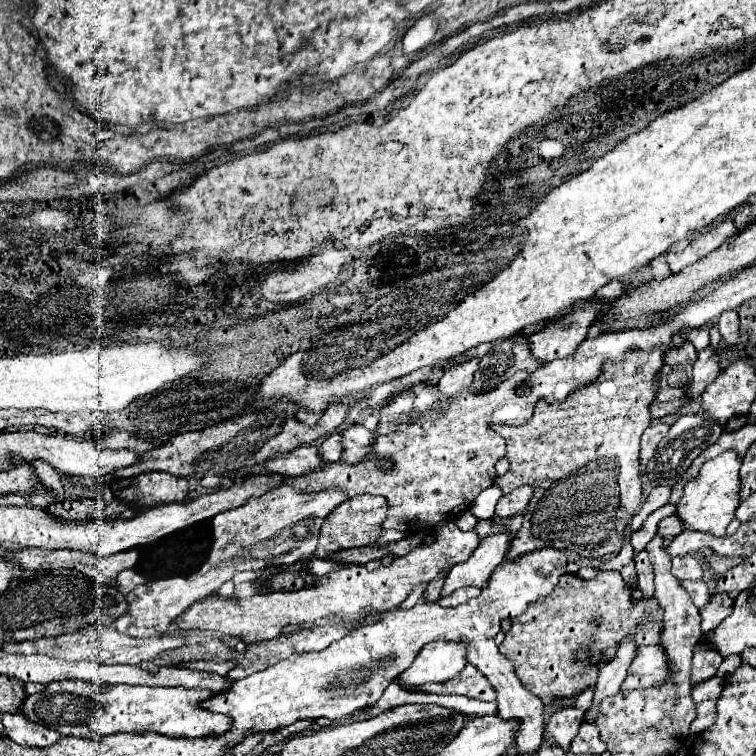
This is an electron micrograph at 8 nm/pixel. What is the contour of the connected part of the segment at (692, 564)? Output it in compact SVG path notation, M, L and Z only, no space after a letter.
M681 555L681 557L673 557L671 559L671 573L677 579L701 579L703 571L701 565L691 557L691 555Z

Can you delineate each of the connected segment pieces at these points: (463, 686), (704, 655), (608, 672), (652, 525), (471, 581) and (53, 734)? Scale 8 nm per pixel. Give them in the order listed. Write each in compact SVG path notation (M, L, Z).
M465 667L457 677L445 683L437 683L437 685L425 683L419 687L407 687L401 681L397 681L397 685L405 691L421 691L421 693L437 693L437 695L465 695L479 701L493 701L497 697L489 681L485 681L485 675L479 673L475 667Z
M699 643L695 647L695 657L693 657L693 665L691 665L691 683L701 683L707 681L709 677L713 677L721 665L723 657L707 643Z
M633 635L629 637L623 637L617 653L613 659L609 659L603 667L601 667L601 673L599 673L599 679L597 679L597 687L595 687L595 699L593 699L593 709L585 711L585 721L595 721L597 717L597 705L603 701L603 697L607 695L613 695L619 691L621 683L625 681L627 677L627 669L633 661L637 653L637 645L635 645L635 639Z
M667 503L667 505L663 505L661 509L657 509L655 513L651 513L651 515L647 517L647 521L643 523L643 527L631 535L631 545L633 545L633 551L635 551L635 553L641 553L641 551L645 549L645 545L653 539L659 521L661 521L663 517L671 515L671 513L675 513L675 505Z
M503 527L497 533L481 539L479 547L473 551L473 555L465 563L457 563L451 567L441 595L449 595L455 589L467 587L467 585L485 587L493 569L509 553L511 539L513 539L513 531L509 527Z
M5 713L3 725L7 729L9 739L27 747L49 747L49 745L55 745L61 737L57 731L47 729L43 725L29 723L23 715L17 715L17 713Z

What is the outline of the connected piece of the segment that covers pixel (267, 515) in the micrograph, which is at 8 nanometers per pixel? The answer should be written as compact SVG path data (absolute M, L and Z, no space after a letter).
M281 485L265 497L247 501L243 507L213 517L213 549L195 573L189 577L169 577L133 587L127 599L127 613L117 619L117 631L131 637L159 637L195 601L213 595L237 571L257 571L265 567L285 567L307 561L317 549L323 517L327 517L345 497L337 489L325 493L297 493L289 485Z

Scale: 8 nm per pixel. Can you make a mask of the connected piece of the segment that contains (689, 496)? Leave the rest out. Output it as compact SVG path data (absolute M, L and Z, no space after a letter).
M725 451L723 455L709 459L701 467L699 475L685 485L683 495L677 503L677 515L681 517L685 527L699 529L703 533L711 533L717 537L725 535L725 529L731 523L731 519L735 517L735 511L741 503L741 499L739 499L739 491L741 491L739 467L741 467L741 461L743 459L735 451Z

